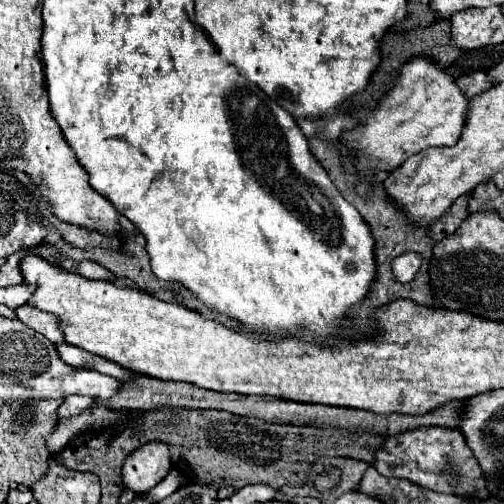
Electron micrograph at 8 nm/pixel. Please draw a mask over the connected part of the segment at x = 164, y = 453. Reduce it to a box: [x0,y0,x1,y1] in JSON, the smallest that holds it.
[123,443,171,495]

